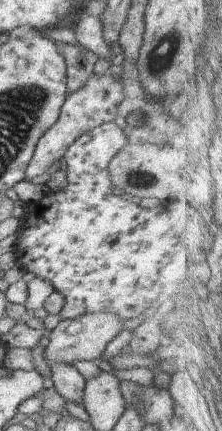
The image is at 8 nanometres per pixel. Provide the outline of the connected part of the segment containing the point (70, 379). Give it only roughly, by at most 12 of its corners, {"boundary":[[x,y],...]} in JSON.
{"boundary":[[75,366],[49,367],[56,392],[83,406],[85,384]]}

